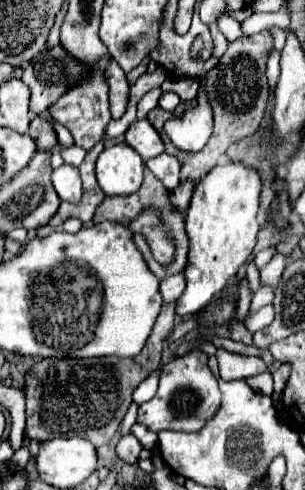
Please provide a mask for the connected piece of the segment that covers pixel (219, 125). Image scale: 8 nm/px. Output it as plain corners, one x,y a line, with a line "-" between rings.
268,32
238,38
238,40
228,44
228,50
220,56
218,66
214,66
206,74
204,92
206,92
208,102
210,102
212,112
214,112
214,132
212,132
208,144
204,146
204,150
192,154
192,152
184,152
184,150
176,148
170,142
168,134
162,130
162,124
170,118
170,112
162,110
160,106
148,112
148,120
158,130
158,134
162,136
166,152
180,160
180,164
182,164
180,178
182,180
192,178
194,182
198,182
200,176
204,176
210,168
214,168
218,164
218,160
226,154
226,150
234,142
238,142
242,138
248,138
258,130
258,126
262,122
262,116
264,116
264,110
266,110
266,104
268,104
268,92
270,92
268,78
266,78
266,60
268,60
270,48
272,48
272,38
270,38

